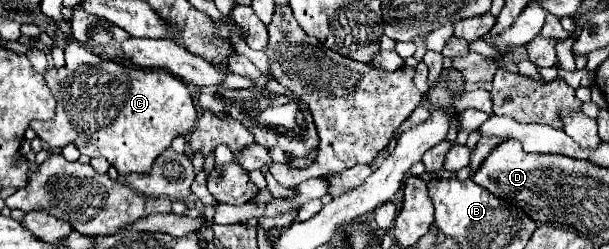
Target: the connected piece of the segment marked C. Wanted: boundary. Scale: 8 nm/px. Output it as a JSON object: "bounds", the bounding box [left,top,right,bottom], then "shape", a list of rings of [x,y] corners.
{"bounds":[30,42,196,176],"shape":[[[76,42],[66,46],[66,64],[62,68],[48,68],[44,80],[52,90],[52,96],[56,96],[56,114],[48,122],[32,122],[30,128],[50,150],[62,150],[66,144],[76,144],[76,148],[84,156],[106,158],[120,176],[132,172],[150,172],[154,160],[172,144],[172,140],[176,136],[190,134],[196,124],[196,108],[182,80],[178,80],[170,72],[136,70],[114,60],[104,60]]]}

